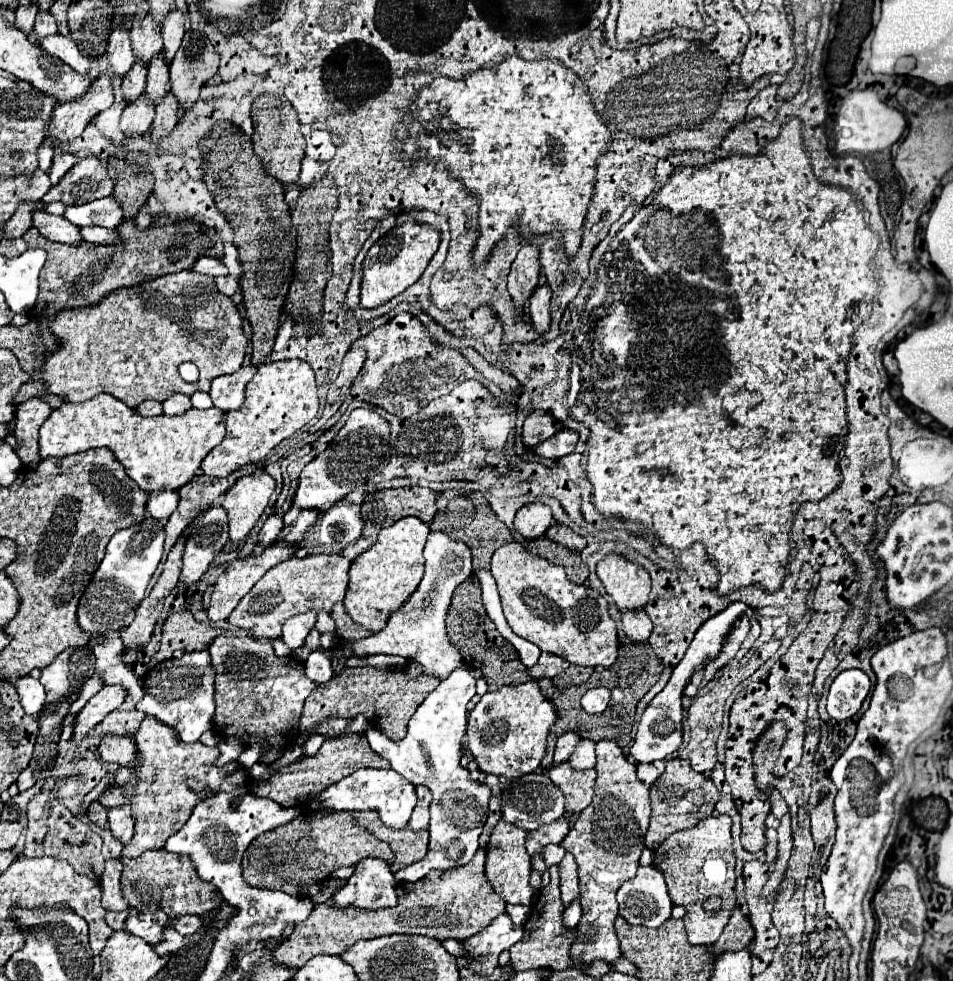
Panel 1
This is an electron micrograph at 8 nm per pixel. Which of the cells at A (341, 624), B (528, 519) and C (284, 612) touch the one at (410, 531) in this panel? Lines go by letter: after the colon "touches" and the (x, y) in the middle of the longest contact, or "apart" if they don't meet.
A: touches (354, 620)
B: apart
C: touches (348, 581)

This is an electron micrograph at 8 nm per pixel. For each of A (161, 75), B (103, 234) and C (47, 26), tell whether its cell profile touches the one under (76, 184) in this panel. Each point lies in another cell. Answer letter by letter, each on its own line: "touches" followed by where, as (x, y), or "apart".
A: apart
B: apart
C: apart

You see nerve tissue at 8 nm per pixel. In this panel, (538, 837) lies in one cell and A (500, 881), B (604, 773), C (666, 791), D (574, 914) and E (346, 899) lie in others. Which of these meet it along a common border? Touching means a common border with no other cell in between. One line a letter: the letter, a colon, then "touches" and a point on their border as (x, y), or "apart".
A: touches (525, 847)
B: touches (564, 836)
C: apart
D: apart
E: apart

